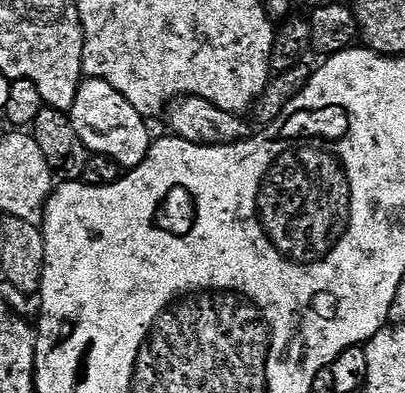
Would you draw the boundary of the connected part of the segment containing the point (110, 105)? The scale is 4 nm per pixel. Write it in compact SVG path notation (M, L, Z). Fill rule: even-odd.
M84 77L77 88L69 117L73 128L77 128L77 136L81 136L81 140L86 144L88 151L106 154L112 163L120 162L123 168L130 168L139 164L149 152L153 141L153 133L151 134L150 128L147 127L148 119L140 114L137 108L133 108L133 104L129 104L129 100L104 78Z

